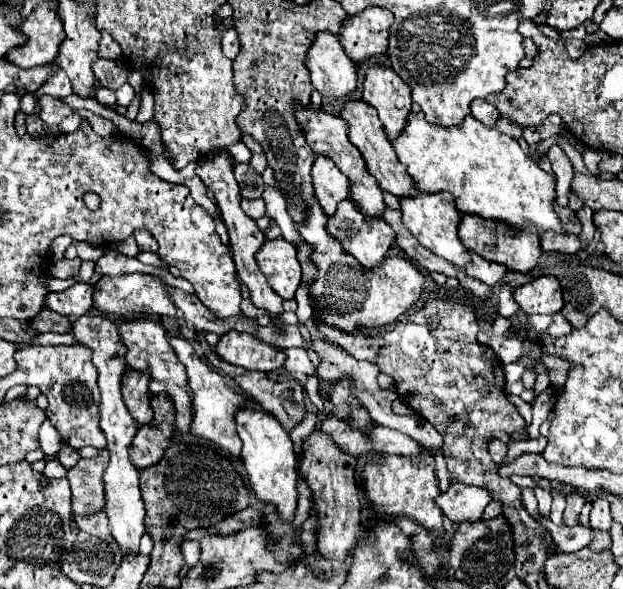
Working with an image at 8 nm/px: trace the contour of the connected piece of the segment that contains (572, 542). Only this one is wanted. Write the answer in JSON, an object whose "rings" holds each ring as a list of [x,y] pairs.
{"rings":[[[543,518],[541,524],[553,534],[553,540],[557,544],[559,550],[563,552],[575,552],[575,550],[581,550],[583,546],[589,544],[589,540],[593,538],[591,534],[591,528],[585,528],[585,526],[555,526],[551,520]]]}

